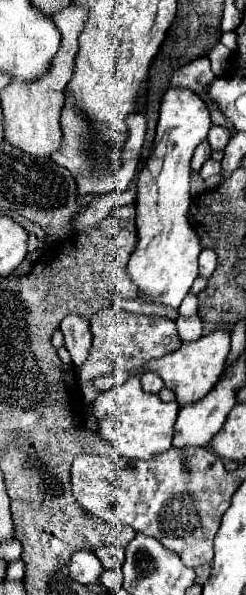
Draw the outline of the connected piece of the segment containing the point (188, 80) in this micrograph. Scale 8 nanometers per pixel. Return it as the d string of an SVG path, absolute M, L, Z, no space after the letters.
M198 58L186 64L182 70L178 70L170 84L182 84L192 88L194 92L208 92L208 86L214 82L214 72L210 70L210 60L208 58Z

